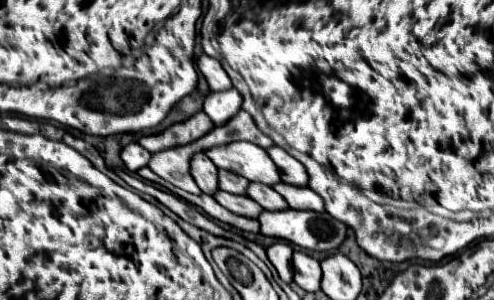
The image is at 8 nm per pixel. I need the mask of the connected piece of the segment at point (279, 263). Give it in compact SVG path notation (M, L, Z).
M275 242L271 246L265 248L269 262L275 266L277 274L285 274L285 272L293 272L291 270L291 246L283 244L283 242Z

